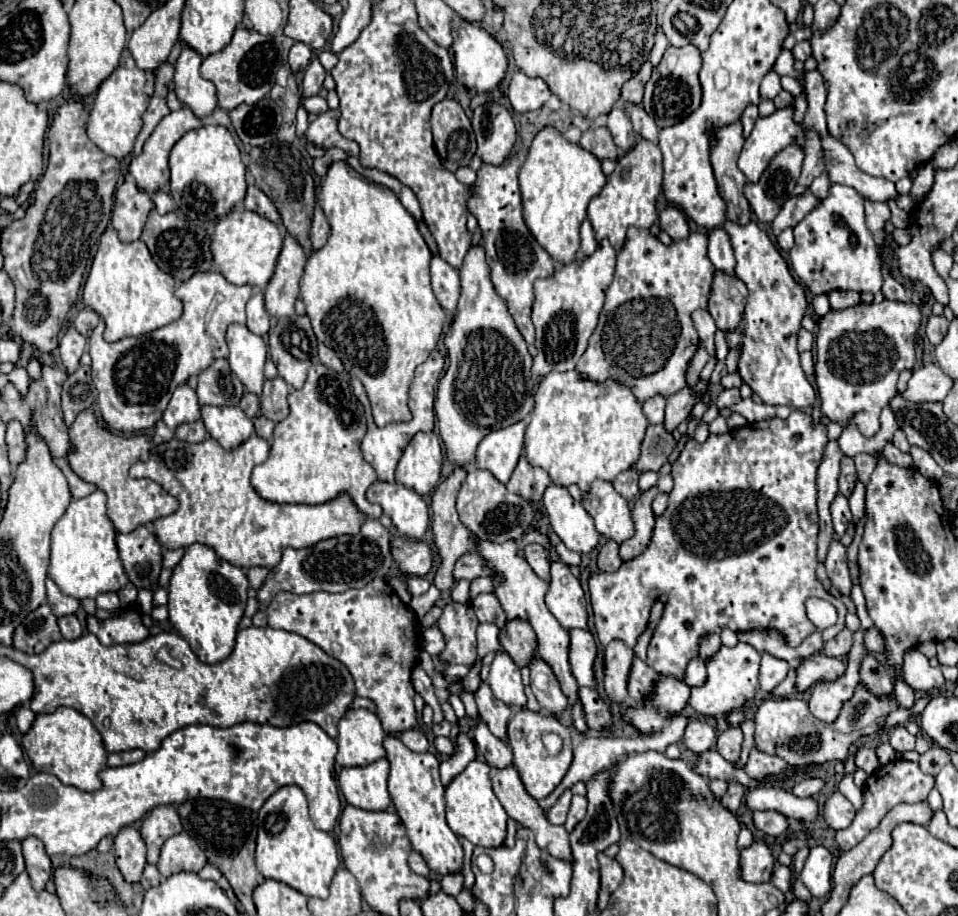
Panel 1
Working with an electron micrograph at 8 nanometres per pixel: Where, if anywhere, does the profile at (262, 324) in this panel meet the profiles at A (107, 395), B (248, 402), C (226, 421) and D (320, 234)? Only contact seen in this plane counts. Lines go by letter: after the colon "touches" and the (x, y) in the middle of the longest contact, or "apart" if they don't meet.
A: touches (246, 304)
B: apart
C: apart
D: apart

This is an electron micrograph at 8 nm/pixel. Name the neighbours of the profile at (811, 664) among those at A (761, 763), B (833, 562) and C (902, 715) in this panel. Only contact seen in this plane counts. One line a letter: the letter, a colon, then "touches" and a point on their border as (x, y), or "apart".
A: apart
B: apart
C: apart

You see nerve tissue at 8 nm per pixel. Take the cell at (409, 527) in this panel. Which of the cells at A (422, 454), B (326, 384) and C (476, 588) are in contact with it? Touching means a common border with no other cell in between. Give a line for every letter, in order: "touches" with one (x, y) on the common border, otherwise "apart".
A: touches (408, 486)
B: touches (370, 500)
C: apart

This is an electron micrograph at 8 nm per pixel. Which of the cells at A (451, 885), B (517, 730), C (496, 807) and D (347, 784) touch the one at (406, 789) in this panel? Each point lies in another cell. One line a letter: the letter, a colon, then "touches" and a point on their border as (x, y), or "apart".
A: touches (450, 872)
B: apart
C: touches (445, 815)
D: touches (386, 781)

